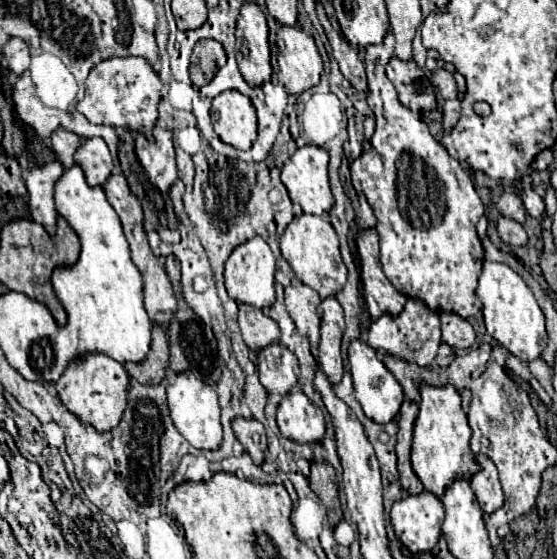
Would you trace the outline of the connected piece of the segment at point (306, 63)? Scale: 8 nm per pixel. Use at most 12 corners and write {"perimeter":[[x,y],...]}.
{"perimeter":[[280,25],[278,79],[288,93],[318,85],[324,67],[310,33]]}

